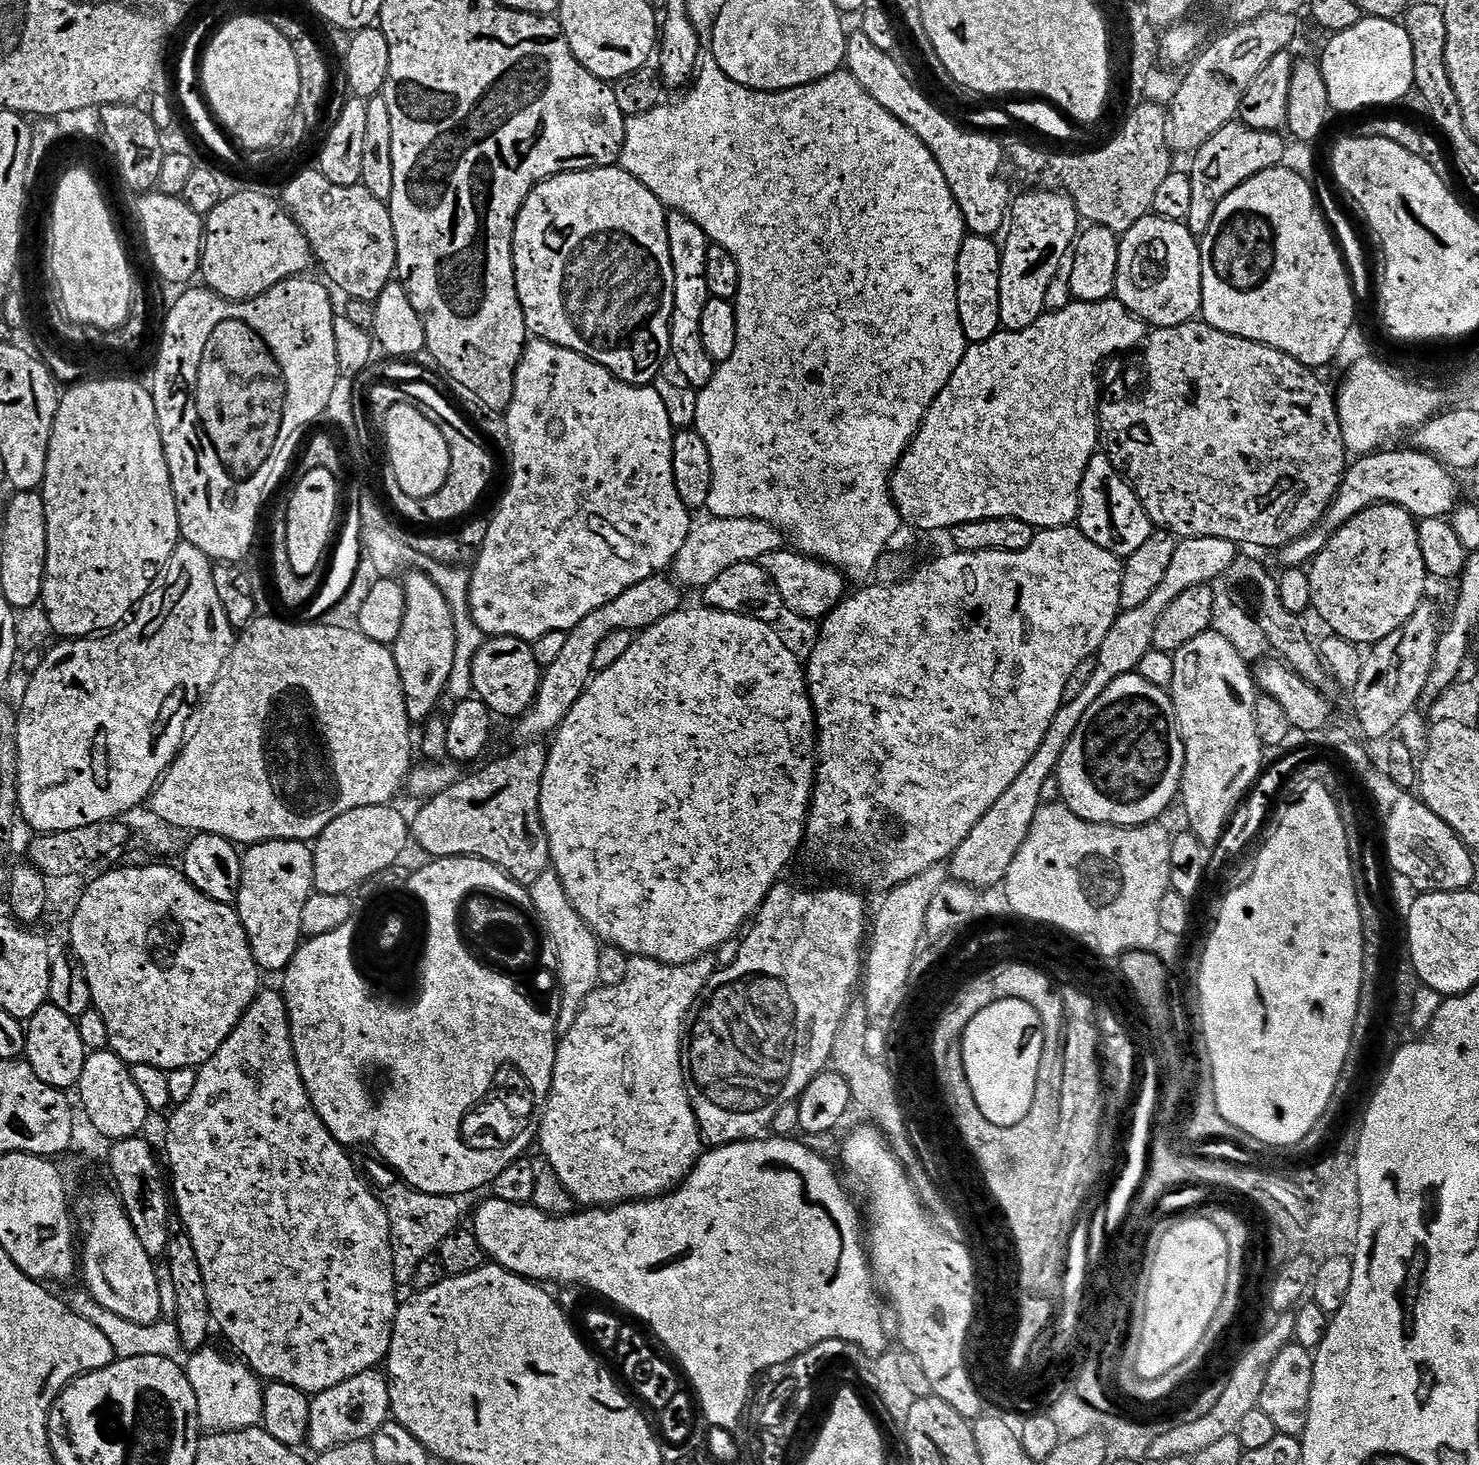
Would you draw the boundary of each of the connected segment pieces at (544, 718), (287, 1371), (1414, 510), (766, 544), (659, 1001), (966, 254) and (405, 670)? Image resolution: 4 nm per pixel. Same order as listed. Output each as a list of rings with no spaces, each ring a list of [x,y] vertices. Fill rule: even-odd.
[[[657,574],[630,586],[630,590],[606,602],[606,606],[582,618],[582,622],[578,622],[578,626],[574,626],[572,631],[563,637],[564,645],[561,646],[560,653],[543,669],[540,689],[531,708],[515,721],[516,736],[520,742],[536,742],[544,738],[540,736],[551,737],[559,729],[566,714],[570,714],[574,702],[578,702],[578,698],[592,679],[594,675],[592,663],[596,660],[596,651],[599,650],[600,643],[611,632],[639,634],[645,628],[654,626],[662,618],[679,612],[682,607],[679,591],[681,592],[681,589],[667,575]]]
[[[261,990],[257,994],[256,1001],[248,1007],[248,1013],[238,1022],[230,1038],[226,1038],[220,1049],[200,1065],[194,1082],[194,1094],[190,1094],[184,1104],[177,1105],[169,1118],[168,1164],[172,1167],[170,1196],[178,1219],[190,1234],[190,1242],[197,1251],[199,1269],[202,1270],[215,1327],[241,1352],[239,1355],[243,1363],[265,1381],[294,1386],[305,1394],[325,1392],[358,1374],[371,1372],[377,1366],[383,1365],[390,1350],[392,1324],[396,1320],[398,1307],[390,1222],[381,1197],[377,1193],[375,1196],[364,1185],[364,1180],[356,1173],[351,1158],[344,1153],[347,1152],[345,1145],[338,1143],[330,1130],[326,1130],[322,1118],[318,1118],[310,1102],[310,1094],[302,1082],[302,1074],[298,1070],[298,1062],[292,1049],[292,1027],[288,1021],[288,1007],[283,991]]]
[[[1404,448],[1401,452],[1377,450],[1351,461],[1344,473],[1336,497],[1332,500],[1324,519],[1319,525],[1290,542],[1285,548],[1279,549],[1278,556],[1285,569],[1303,569],[1311,565],[1316,555],[1328,544],[1329,538],[1346,522],[1350,522],[1362,510],[1373,504],[1396,504],[1405,508],[1417,521],[1426,518],[1444,518],[1456,511],[1456,480],[1451,471],[1431,454]]]
[[[708,518],[705,524],[697,523],[688,533],[682,550],[678,550],[676,559],[670,565],[670,572],[677,585],[685,589],[688,587],[702,590],[707,584],[714,582],[714,578],[722,574],[722,570],[730,570],[730,566],[758,562],[764,554],[780,550],[782,548],[780,539],[782,539],[780,529],[761,520]]]
[[[709,954],[701,956],[699,960],[689,964],[680,964],[677,968],[669,964],[663,964],[657,960],[647,960],[645,956],[637,956],[629,959],[628,969],[624,977],[617,984],[609,988],[597,987],[586,998],[581,1006],[580,1013],[576,1015],[574,1026],[565,1036],[559,1037],[556,1046],[556,1061],[552,1067],[552,1086],[547,1089],[546,1103],[539,1117],[540,1134],[538,1148],[544,1151],[543,1159],[552,1167],[554,1174],[570,1190],[570,1194],[576,1200],[577,1205],[589,1208],[611,1208],[618,1204],[627,1204],[630,1200],[655,1199],[665,1195],[673,1188],[679,1187],[681,1181],[692,1172],[693,1166],[700,1159],[704,1150],[704,1139],[700,1133],[697,1116],[692,1109],[692,1103],[688,1097],[686,1083],[686,1064],[682,1059],[682,1045],[686,1040],[686,1021],[690,1013],[695,1009],[708,980],[718,970],[717,957]]]
[[[965,235],[956,267],[958,314],[969,344],[986,342],[1000,326],[1000,254],[1002,248],[991,236]]]
[[[413,570],[403,577],[402,585],[405,592],[405,616],[391,650],[402,678],[406,714],[413,725],[420,726],[431,719],[440,699],[445,699],[448,691],[456,649],[454,614],[450,610],[450,602],[446,602],[446,594],[434,586],[426,573]]]

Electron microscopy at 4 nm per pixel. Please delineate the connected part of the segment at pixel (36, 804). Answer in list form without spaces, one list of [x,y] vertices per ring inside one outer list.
[[[183,542],[177,544],[174,554],[170,558],[168,567],[162,573],[162,583],[156,591],[144,597],[140,601],[138,607],[135,609],[134,615],[131,617],[130,622],[125,623],[123,626],[107,633],[97,635],[95,638],[68,638],[63,642],[53,643],[52,647],[44,653],[44,660],[38,666],[38,670],[27,681],[28,689],[24,692],[24,701],[18,704],[18,719],[16,725],[18,726],[18,784],[20,785],[20,815],[24,817],[24,821],[32,827],[33,833],[43,834],[45,832],[65,832],[66,830],[78,830],[78,826],[90,826],[94,822],[102,822],[103,820],[115,820],[117,818],[127,817],[127,812],[132,812],[140,803],[147,801],[151,797],[156,785],[159,784],[160,779],[164,776],[165,772],[172,767],[173,762],[176,760],[177,754],[184,746],[184,741],[189,735],[190,727],[188,723],[193,723],[194,713],[197,711],[198,705],[201,703],[202,698],[207,697],[208,693],[212,691],[212,687],[216,685],[216,680],[219,678],[220,673],[224,671],[228,657],[232,654],[232,646],[234,643],[234,629],[227,618],[226,610],[223,609],[222,599],[219,598],[217,587],[214,586],[214,574],[212,569],[214,561],[206,554],[202,554],[202,550],[198,550],[198,546],[190,546]]]

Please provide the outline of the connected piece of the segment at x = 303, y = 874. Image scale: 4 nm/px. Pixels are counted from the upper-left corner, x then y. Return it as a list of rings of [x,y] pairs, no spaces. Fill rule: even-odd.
[[[271,840],[251,845],[243,853],[244,865],[240,879],[240,893],[235,902],[235,909],[240,913],[240,921],[248,935],[248,944],[256,959],[261,973],[283,973],[288,963],[300,949],[302,937],[302,906],[311,898],[314,891],[314,858],[312,848],[302,840]]]

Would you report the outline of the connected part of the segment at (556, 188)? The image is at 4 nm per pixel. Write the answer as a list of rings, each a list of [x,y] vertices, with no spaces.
[[[622,166],[595,168],[581,172],[567,172],[561,176],[552,176],[533,188],[526,198],[514,226],[512,239],[512,257],[514,274],[520,305],[524,311],[524,321],[529,333],[535,339],[554,342],[566,350],[574,350],[610,370],[622,382],[648,386],[661,375],[660,368],[669,359],[672,350],[672,315],[674,314],[674,266],[670,262],[670,238],[668,237],[668,212],[664,203],[654,195],[638,178],[634,178]]]

